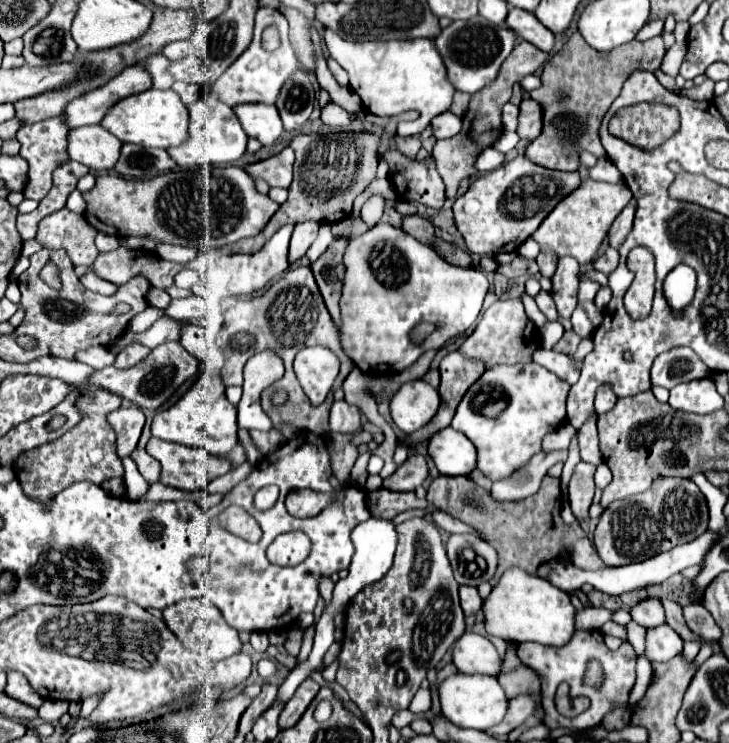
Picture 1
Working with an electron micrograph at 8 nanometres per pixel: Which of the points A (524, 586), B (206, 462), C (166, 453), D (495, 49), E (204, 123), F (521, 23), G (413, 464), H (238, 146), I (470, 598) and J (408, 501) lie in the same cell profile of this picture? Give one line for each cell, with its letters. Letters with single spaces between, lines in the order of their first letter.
A
B C
D
E H
F
G
I
J

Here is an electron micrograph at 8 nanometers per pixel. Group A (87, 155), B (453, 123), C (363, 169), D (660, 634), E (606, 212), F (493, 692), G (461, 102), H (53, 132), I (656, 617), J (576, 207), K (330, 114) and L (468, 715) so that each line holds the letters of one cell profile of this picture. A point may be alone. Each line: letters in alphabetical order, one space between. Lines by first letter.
A
B
C
D
E J
F L
G
H
I
K

